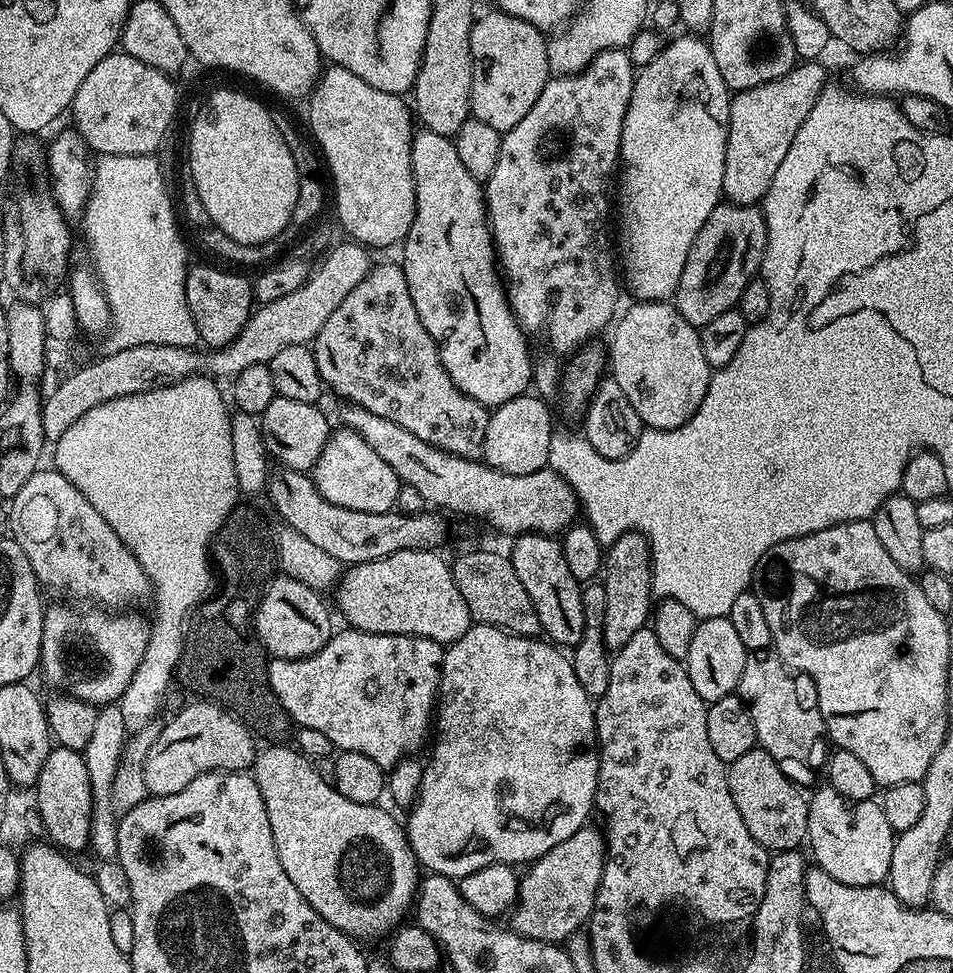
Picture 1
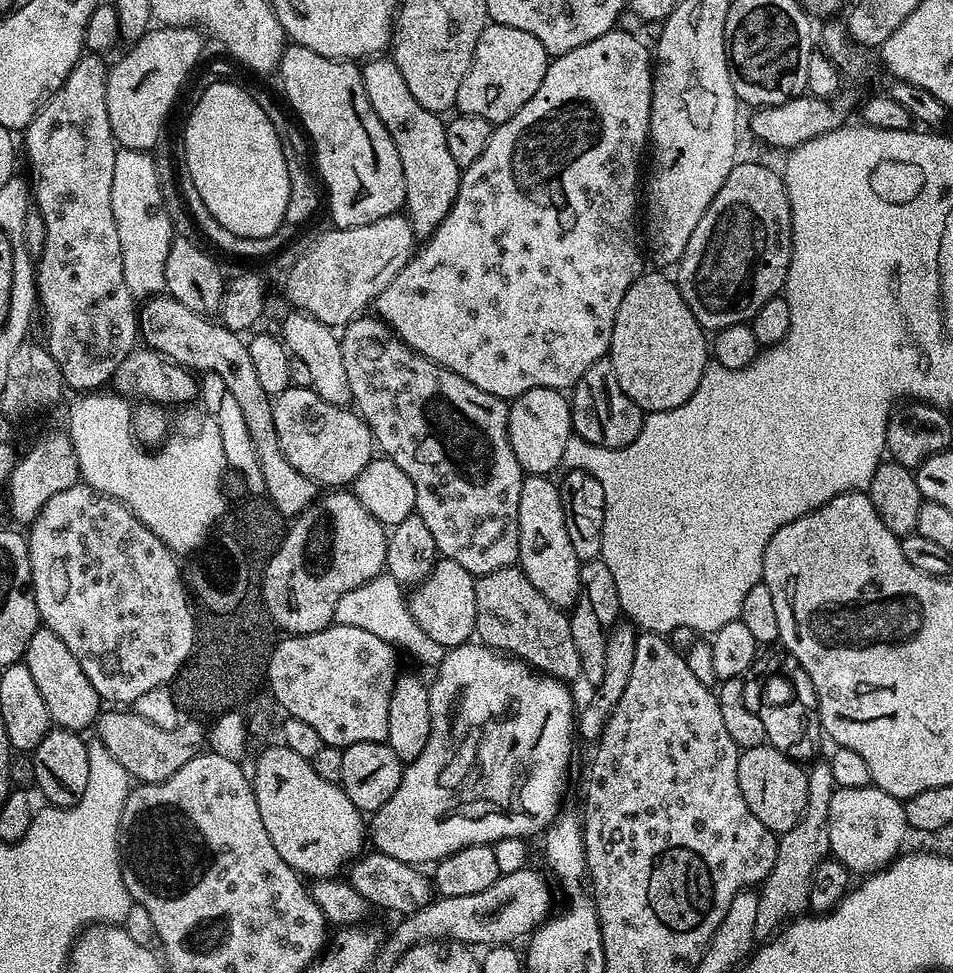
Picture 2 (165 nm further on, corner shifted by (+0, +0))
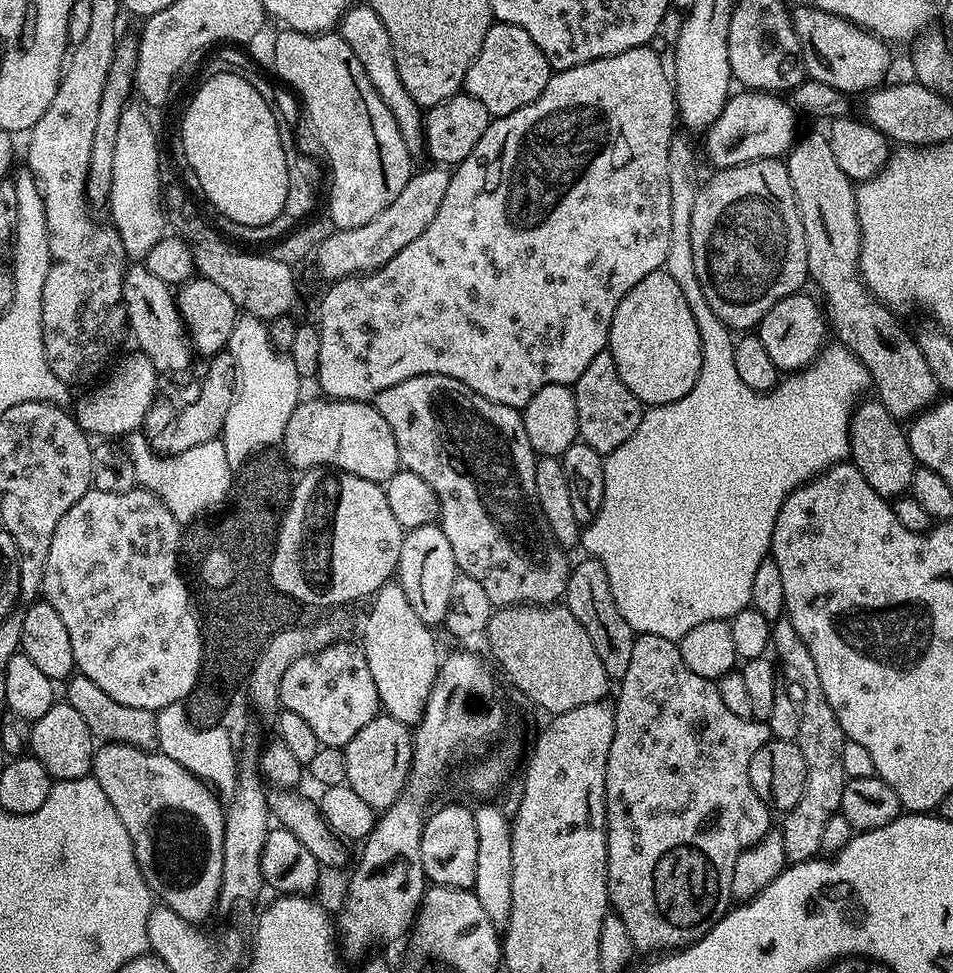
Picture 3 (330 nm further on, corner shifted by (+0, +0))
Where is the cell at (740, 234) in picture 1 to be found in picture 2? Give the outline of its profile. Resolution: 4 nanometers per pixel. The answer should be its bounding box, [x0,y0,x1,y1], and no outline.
[674,162,792,330]

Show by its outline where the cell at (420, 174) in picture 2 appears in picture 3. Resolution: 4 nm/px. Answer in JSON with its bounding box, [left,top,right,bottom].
[338,2,424,158]

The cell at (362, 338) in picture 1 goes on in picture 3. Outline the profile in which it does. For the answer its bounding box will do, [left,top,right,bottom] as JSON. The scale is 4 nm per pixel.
[374,376,569,606]

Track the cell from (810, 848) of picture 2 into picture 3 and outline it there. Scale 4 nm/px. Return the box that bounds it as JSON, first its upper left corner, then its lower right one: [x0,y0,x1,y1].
[771,618,846,864]

